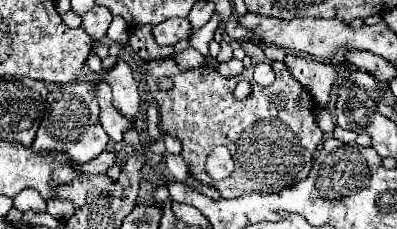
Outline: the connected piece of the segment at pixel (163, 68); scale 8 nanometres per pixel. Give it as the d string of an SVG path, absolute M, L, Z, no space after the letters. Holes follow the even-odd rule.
M172 57L144 63L146 83L160 105L162 133L174 135L182 141L182 157L190 175L200 183L212 183L224 199L240 197L248 191L282 191L306 177L312 167L312 153L322 139L314 113L316 99L292 77L286 63L274 61L272 67L276 81L270 87L252 83L252 95L238 101L232 91L240 79L252 79L252 69L244 69L236 77L222 77L210 65L182 71ZM162 77L170 77L174 87L162 91L158 87L158 79ZM214 145L226 145L234 157L236 167L224 181L210 181L204 171L206 155Z

